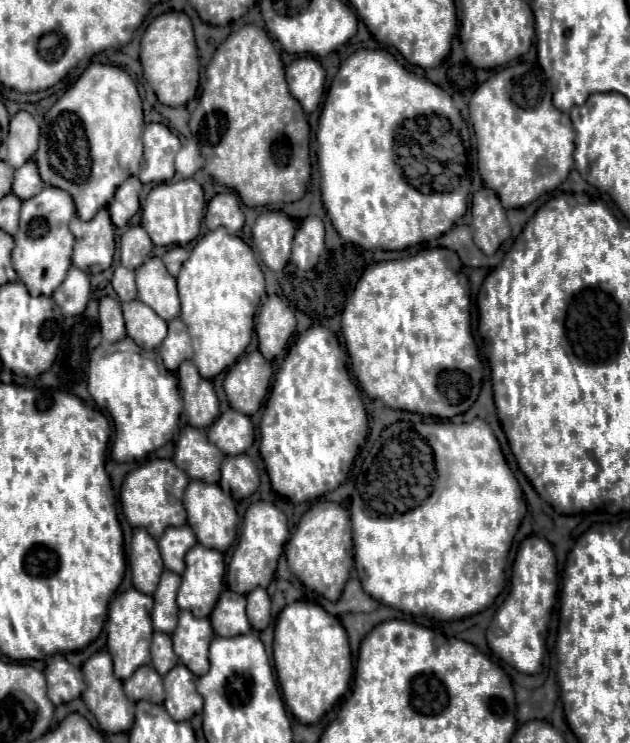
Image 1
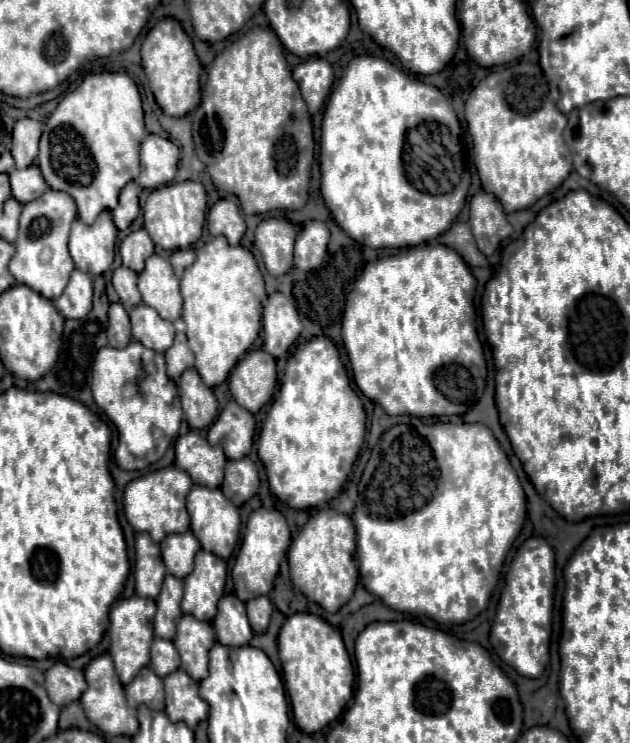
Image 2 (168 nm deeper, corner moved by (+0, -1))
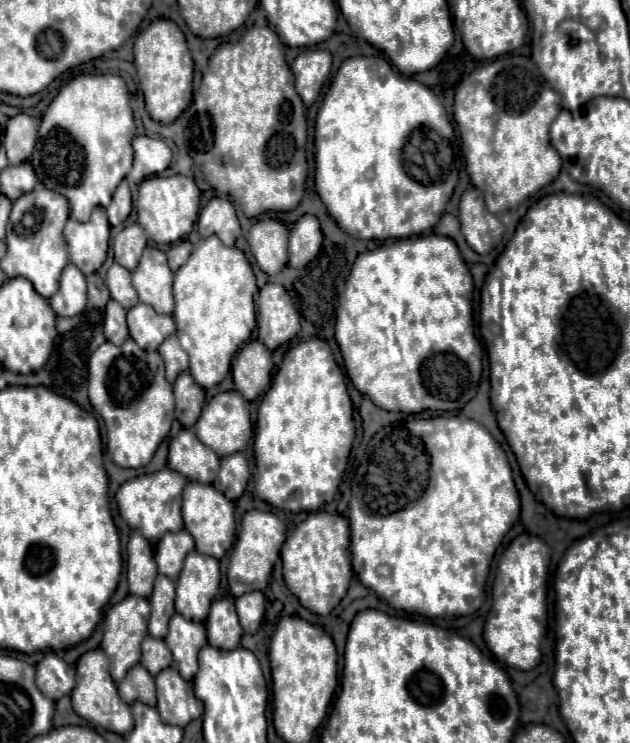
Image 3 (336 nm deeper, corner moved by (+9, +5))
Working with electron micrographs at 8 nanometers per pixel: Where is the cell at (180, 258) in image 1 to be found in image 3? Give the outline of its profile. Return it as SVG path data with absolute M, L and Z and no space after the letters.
M187 240L179 242L179 244L173 244L169 250L167 250L167 258L169 258L169 268L173 272L177 272L189 258L189 250L191 250L191 244Z

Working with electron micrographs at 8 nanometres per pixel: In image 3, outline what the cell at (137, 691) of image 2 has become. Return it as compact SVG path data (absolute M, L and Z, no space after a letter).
M135 664L127 676L117 684L121 700L131 704L135 700L147 704L147 706L155 706L155 678L141 666Z

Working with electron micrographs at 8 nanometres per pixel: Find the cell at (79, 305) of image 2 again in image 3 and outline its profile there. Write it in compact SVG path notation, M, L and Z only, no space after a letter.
M67 264L61 278L59 290L49 298L57 316L73 316L79 314L87 304L87 284L85 276L77 270L77 266Z

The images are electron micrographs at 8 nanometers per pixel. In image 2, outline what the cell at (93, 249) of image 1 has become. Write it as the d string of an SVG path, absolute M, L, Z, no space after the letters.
M102 212L98 220L88 226L82 220L74 220L68 250L78 270L100 276L106 272L114 260L118 228L114 228L110 212Z

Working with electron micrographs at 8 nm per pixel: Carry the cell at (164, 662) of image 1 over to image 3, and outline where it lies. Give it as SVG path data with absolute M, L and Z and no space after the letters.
M147 636L143 640L141 648L143 648L141 664L149 670L149 674L157 676L163 668L167 668L171 664L171 650L165 646L165 642L161 638Z

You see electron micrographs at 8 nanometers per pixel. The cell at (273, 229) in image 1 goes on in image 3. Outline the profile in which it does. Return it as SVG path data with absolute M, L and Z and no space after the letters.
M263 218L251 226L247 242L265 274L277 274L287 264L287 236L287 226L271 218Z

